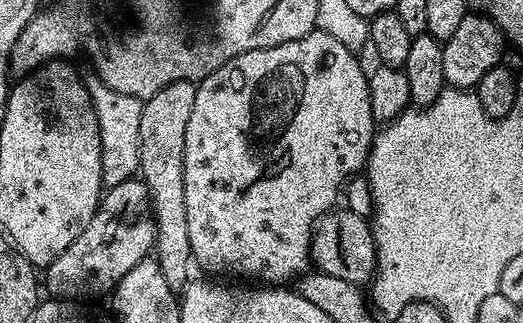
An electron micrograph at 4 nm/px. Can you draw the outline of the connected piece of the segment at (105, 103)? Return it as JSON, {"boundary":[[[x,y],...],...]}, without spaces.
{"boundary":[[[94,69],[82,72],[83,84],[93,101],[93,111],[97,113],[97,125],[101,129],[101,177],[104,188],[121,185],[121,181],[133,179],[139,175],[141,161],[141,109],[143,100],[129,97],[129,93],[117,93],[109,89],[105,81]]]}

